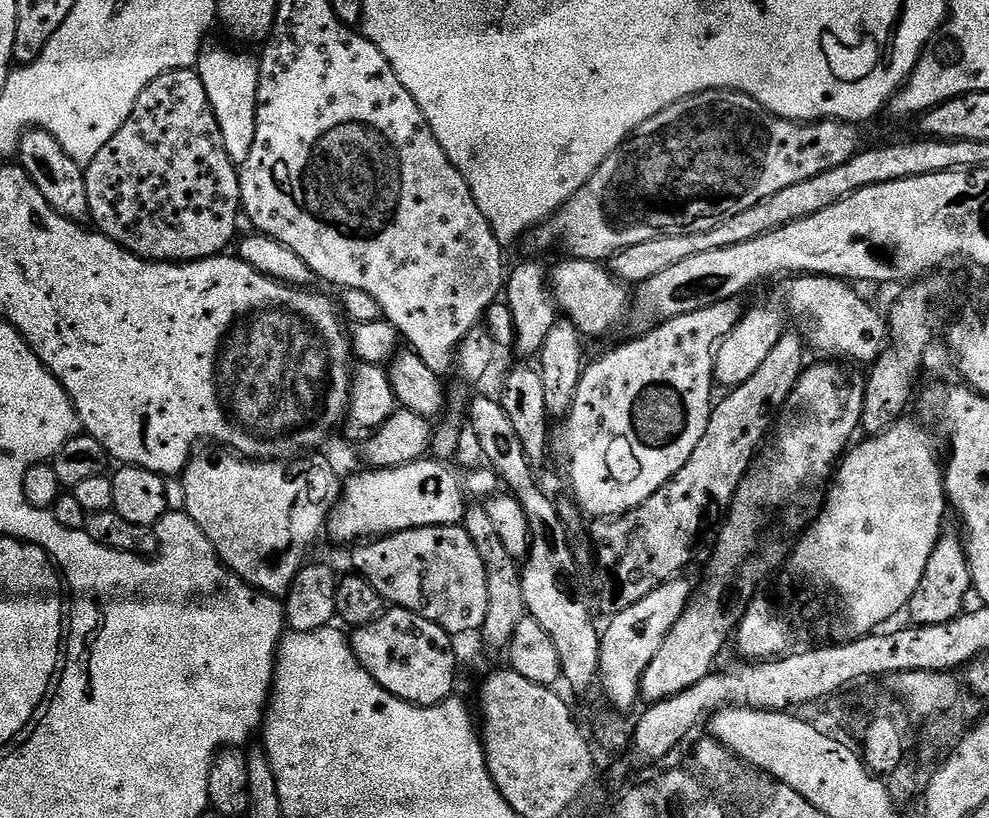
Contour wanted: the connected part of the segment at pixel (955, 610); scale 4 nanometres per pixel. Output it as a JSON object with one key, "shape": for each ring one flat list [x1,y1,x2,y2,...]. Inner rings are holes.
{"shape":[[945,529,930,556,928,566,924,570,924,576,914,592,908,607,913,625,941,625,942,622,952,621,965,609,966,594,972,590,972,575,970,574,967,549,962,543,961,533,957,530],[960,535,960,536,959,536]]}

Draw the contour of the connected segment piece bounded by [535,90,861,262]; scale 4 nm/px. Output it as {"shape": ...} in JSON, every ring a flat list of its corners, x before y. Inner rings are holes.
{"shape":[[713,90,699,92,696,96,687,96,685,100,670,105,654,118,647,120,620,147,614,149,606,158,606,162,602,162,602,166,598,166,598,170,594,170,594,174,584,183,582,190,578,190,557,212,553,212,535,229,535,232,537,231,536,240,540,244,556,244,561,240,568,247,568,254,577,260,608,262,622,250,626,250,630,246,638,246,638,242,650,242,650,238,698,234,706,230,714,230,714,226,725,224,727,220,734,218,734,214,742,214,742,210,750,210,750,206,778,194,778,190,786,190,786,186,794,186,794,182,806,182,826,170,834,170,845,164,848,159,856,155,861,147,860,136,856,131,857,129,853,125,843,120,817,120,815,122,783,120,781,116,767,112,760,103,747,96,745,92]]}

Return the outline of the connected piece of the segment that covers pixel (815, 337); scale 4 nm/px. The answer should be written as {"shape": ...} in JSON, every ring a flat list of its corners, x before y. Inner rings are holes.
{"shape":[[800,274,793,280,796,281,788,288,788,304,792,307,794,315,805,316,808,319,808,332,812,335,812,344,818,351,828,355,825,357,868,366,879,359,889,347,890,329,885,317,880,317,852,289,855,287,851,283,835,276,815,274]]}

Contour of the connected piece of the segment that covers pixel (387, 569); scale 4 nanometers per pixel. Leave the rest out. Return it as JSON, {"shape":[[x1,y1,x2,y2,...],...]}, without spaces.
{"shape":[[460,526,442,528,411,528,405,532,393,532,387,536,360,542,351,549,352,564,357,573,382,594,389,605,405,608,438,626,442,626,453,637,459,638,463,632,479,633,486,622,488,590,486,586,486,566,478,554,478,546,470,534]]}

